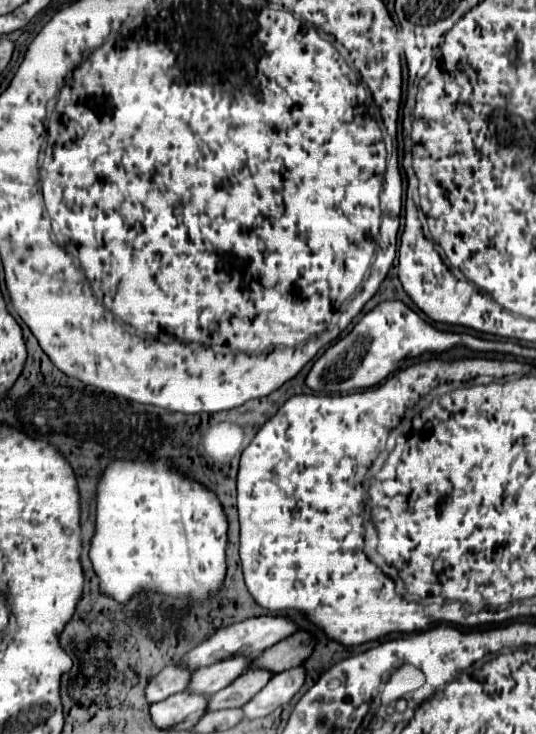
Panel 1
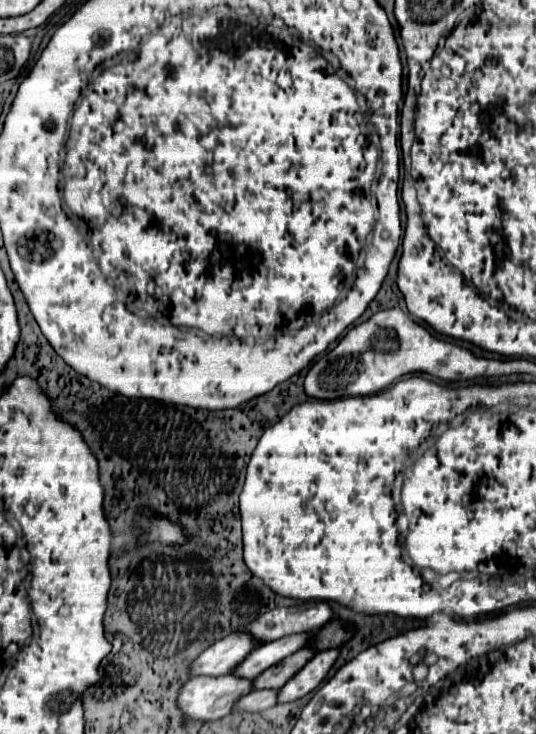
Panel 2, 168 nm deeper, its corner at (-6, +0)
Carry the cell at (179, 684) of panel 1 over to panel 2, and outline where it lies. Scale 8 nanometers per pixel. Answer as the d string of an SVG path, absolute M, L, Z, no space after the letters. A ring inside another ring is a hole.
M229 634L215 644L211 644L207 650L201 652L201 658L197 658L189 666L191 676L223 676L229 674L253 648L255 640L247 634Z

